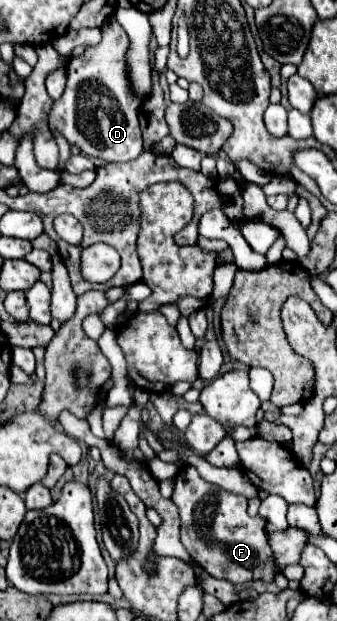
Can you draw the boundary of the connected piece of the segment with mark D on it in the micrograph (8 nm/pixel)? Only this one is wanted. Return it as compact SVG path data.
M110 16L102 24L102 42L86 48L84 54L66 64L66 90L50 110L50 128L58 128L70 144L80 148L82 154L104 162L128 162L136 160L144 152L138 126L138 110L142 102L128 86L124 62L126 48L126 32L118 20Z

